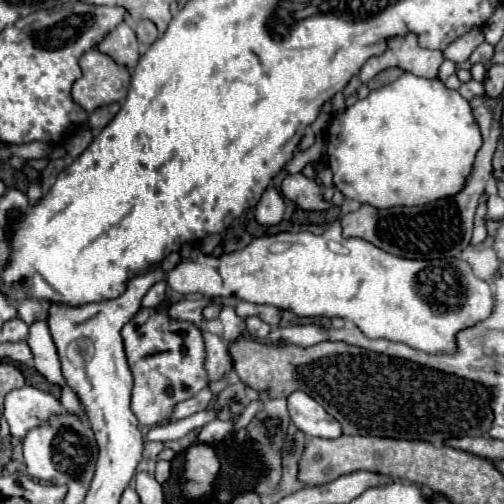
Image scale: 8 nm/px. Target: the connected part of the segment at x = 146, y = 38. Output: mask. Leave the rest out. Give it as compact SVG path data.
M142 20L136 26L136 36L138 36L138 40L142 44L150 46L154 40L158 40L158 30L156 30L156 26L150 20Z

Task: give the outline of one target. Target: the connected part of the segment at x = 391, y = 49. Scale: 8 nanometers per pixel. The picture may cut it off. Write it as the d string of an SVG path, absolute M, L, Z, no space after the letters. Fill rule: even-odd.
M406 34L406 36L392 36L388 38L386 52L380 56L368 58L368 62L360 68L358 80L366 84L374 74L380 70L398 66L406 72L412 72L422 78L436 78L436 72L442 64L444 56L440 50L428 50L418 44L416 34Z

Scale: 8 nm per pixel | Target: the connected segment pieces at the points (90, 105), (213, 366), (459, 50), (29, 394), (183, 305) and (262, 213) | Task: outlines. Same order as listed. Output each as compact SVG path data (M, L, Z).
M92 48L82 54L80 68L82 78L74 82L72 98L86 112L112 102L122 102L126 98L130 86L130 70L116 64L108 54Z
M202 330L204 338L206 338L206 370L210 380L222 380L226 376L226 372L232 370L232 356L228 352L228 344L220 338L214 336L206 330Z
M472 28L466 34L462 34L460 38L456 38L454 42L448 44L448 48L444 50L444 56L452 62L464 62L468 60L468 56L472 54L472 50L484 42L482 36L482 28Z
M34 386L10 390L4 398L4 414L10 426L10 434L16 438L22 438L30 426L38 426L38 422L42 422L50 410L62 410L62 406L52 394Z
M196 296L196 298L184 298L176 304L170 306L170 316L172 318L178 318L178 320L188 320L188 322L194 322L194 324L202 324L204 322L204 316L202 316L202 310L210 304L210 298L206 296Z
M268 186L256 204L256 220L260 224L278 224L284 214L284 200L274 186Z

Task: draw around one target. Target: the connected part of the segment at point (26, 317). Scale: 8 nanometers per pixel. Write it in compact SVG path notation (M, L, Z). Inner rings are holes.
M26 298L26 302L22 302L22 306L16 306L18 308L18 314L20 314L20 318L30 326L30 324L34 324L34 322L38 322L38 320L48 320L48 306L44 308L40 302L34 302L34 300L28 300Z

